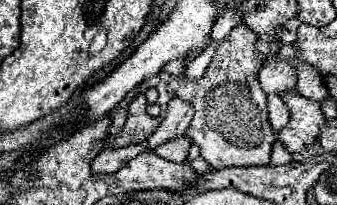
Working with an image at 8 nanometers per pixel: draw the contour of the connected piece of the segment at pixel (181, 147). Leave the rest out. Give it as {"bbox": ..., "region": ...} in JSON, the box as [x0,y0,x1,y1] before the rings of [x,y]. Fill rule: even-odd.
{"bbox":[153,135,191,163],"region":[[[181,135],[181,137],[173,137],[173,139],[165,141],[165,143],[161,143],[159,147],[153,149],[153,153],[159,155],[161,159],[165,159],[165,161],[183,163],[187,159],[189,145],[191,145],[191,141],[185,135]]]}

